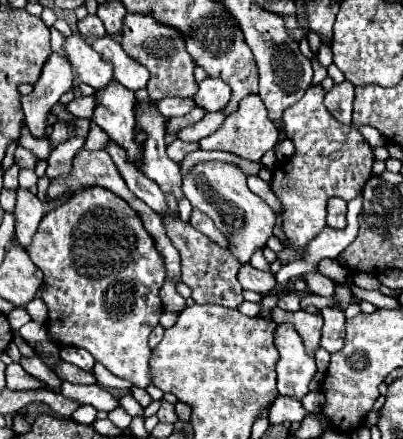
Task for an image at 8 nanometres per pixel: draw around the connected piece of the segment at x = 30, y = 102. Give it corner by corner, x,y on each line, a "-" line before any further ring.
50,53
32,93
20,97
22,111
26,115
26,127
34,139
46,139
50,135
50,107
60,99
60,95
70,91
72,79
74,73
68,59

